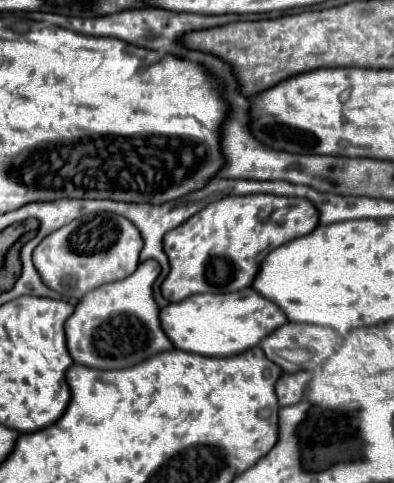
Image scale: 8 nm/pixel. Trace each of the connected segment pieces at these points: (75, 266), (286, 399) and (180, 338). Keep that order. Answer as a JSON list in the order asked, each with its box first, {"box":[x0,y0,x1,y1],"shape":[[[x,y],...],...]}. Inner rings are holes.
[{"box":[33,213,143,299],"shape":[[[99,213],[75,219],[45,237],[33,253],[33,263],[47,287],[65,297],[81,299],[85,293],[105,283],[129,277],[139,265],[141,247],[143,239],[129,219],[113,213]]]},{"box":[275,371,311,405],"shape":[[[297,371],[297,373],[283,373],[275,385],[279,405],[295,405],[303,399],[305,387],[311,381],[311,371]]]},{"box":[161,287,285,357],"shape":[[[253,287],[223,295],[193,295],[179,303],[169,303],[161,309],[161,325],[173,345],[181,351],[199,353],[207,357],[229,357],[243,353],[255,345],[277,327],[285,325],[285,313]]]}]

